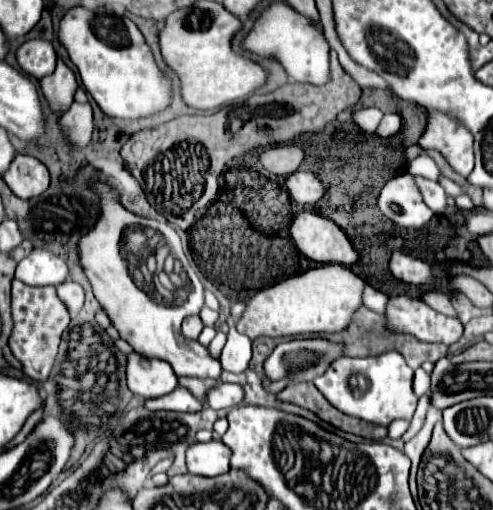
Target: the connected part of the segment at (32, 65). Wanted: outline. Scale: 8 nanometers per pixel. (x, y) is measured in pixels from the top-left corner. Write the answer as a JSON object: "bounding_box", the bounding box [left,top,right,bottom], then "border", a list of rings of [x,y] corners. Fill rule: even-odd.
{"bounding_box":[17,40,57,78],"border":[[[27,40],[17,50],[19,66],[35,78],[43,78],[51,74],[55,70],[55,60],[57,54],[53,50],[53,44],[47,40]]]}

